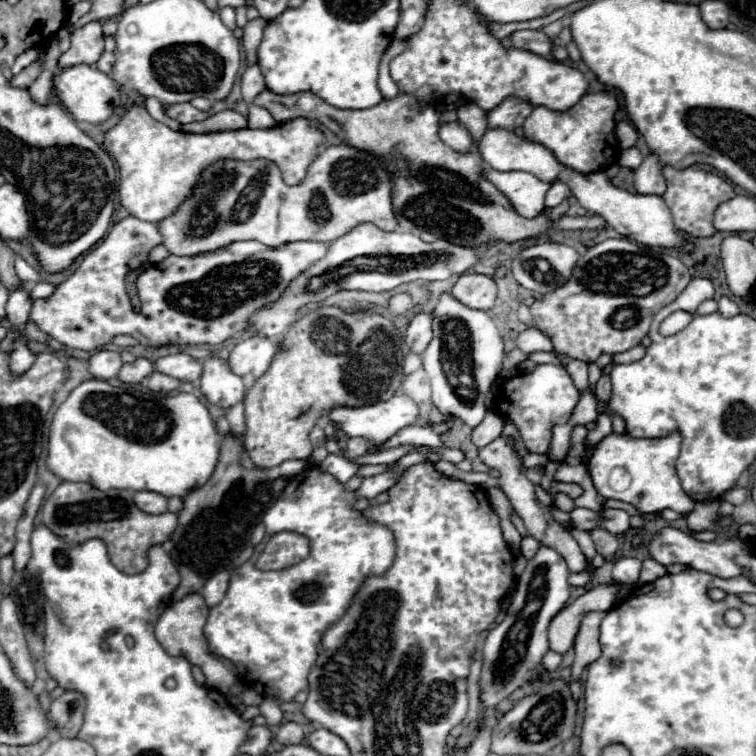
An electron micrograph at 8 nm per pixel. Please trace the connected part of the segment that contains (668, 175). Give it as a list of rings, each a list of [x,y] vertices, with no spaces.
[[[666,166],[664,178],[666,178],[666,184],[668,184],[668,190],[662,198],[672,212],[676,228],[682,230],[682,232],[688,232],[690,236],[712,236],[716,232],[714,226],[712,226],[712,214],[714,214],[718,204],[722,204],[722,202],[726,202],[734,196],[732,186],[724,178],[720,178],[718,174],[704,172],[704,170],[698,170],[698,168],[676,170],[672,166]]]

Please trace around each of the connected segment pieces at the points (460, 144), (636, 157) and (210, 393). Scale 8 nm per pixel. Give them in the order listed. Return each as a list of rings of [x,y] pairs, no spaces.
[[[452,122],[452,124],[444,124],[440,128],[440,138],[446,146],[450,146],[452,150],[456,152],[468,152],[472,148],[472,138],[470,134],[458,124],[458,122]]]
[[[628,148],[628,150],[622,150],[618,160],[616,160],[620,166],[626,166],[626,168],[632,168],[636,170],[640,164],[642,164],[642,154],[636,150],[636,148]]]
[[[206,358],[200,376],[200,390],[206,400],[218,408],[232,408],[244,398],[244,382],[230,372],[228,364],[218,358]]]

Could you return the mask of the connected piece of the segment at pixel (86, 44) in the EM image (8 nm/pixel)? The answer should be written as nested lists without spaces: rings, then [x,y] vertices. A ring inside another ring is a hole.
[[[90,22],[72,32],[70,50],[64,52],[58,60],[60,68],[76,66],[76,64],[96,64],[98,56],[104,52],[104,32],[100,22]]]

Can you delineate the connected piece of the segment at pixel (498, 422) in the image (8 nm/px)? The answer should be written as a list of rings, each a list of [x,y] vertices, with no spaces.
[[[488,408],[486,412],[486,418],[482,420],[480,426],[476,426],[472,430],[472,442],[482,448],[484,446],[484,440],[496,440],[504,430],[504,422],[502,422],[502,414]]]

